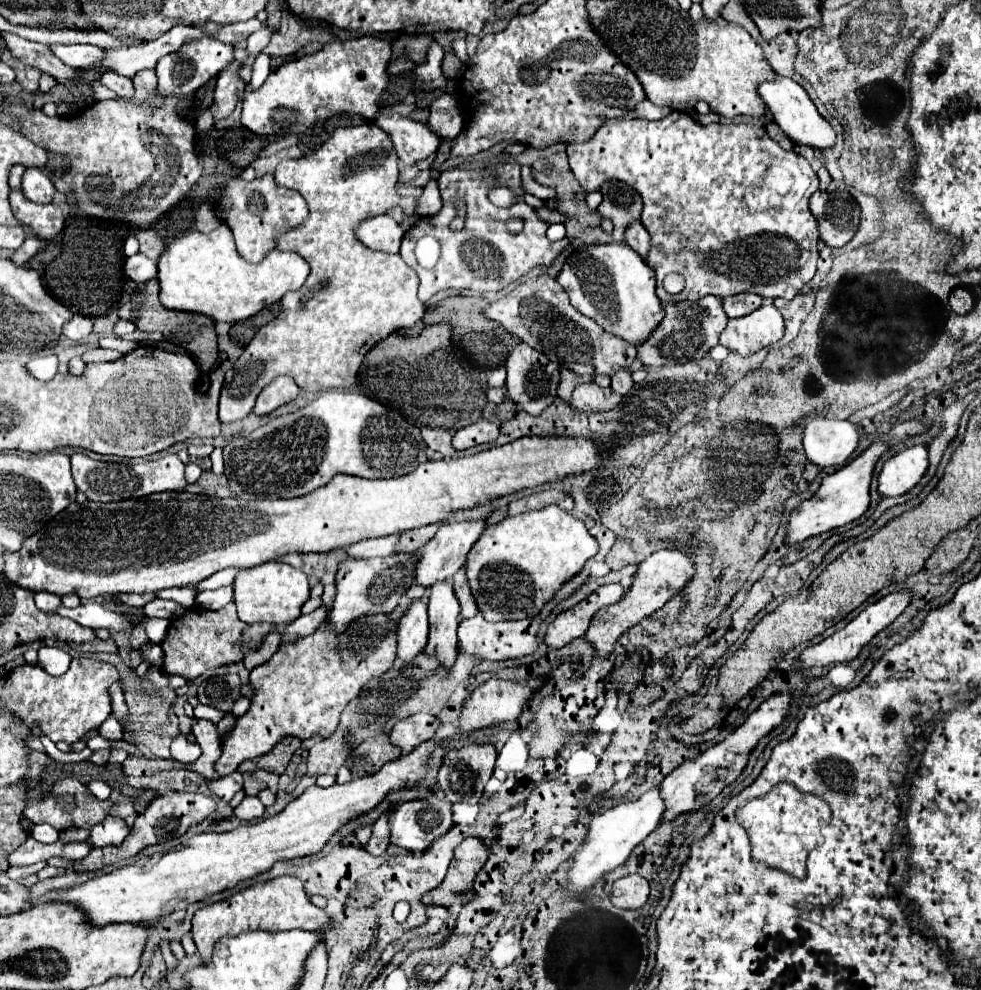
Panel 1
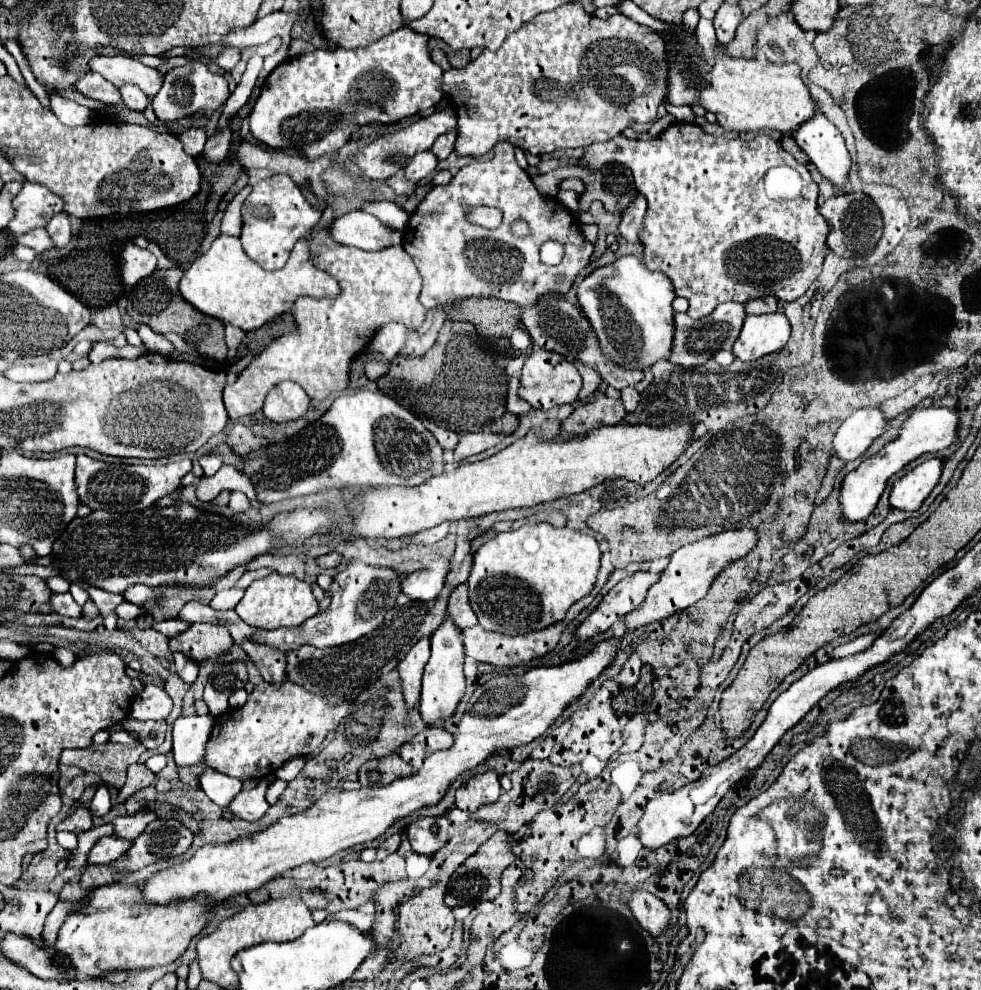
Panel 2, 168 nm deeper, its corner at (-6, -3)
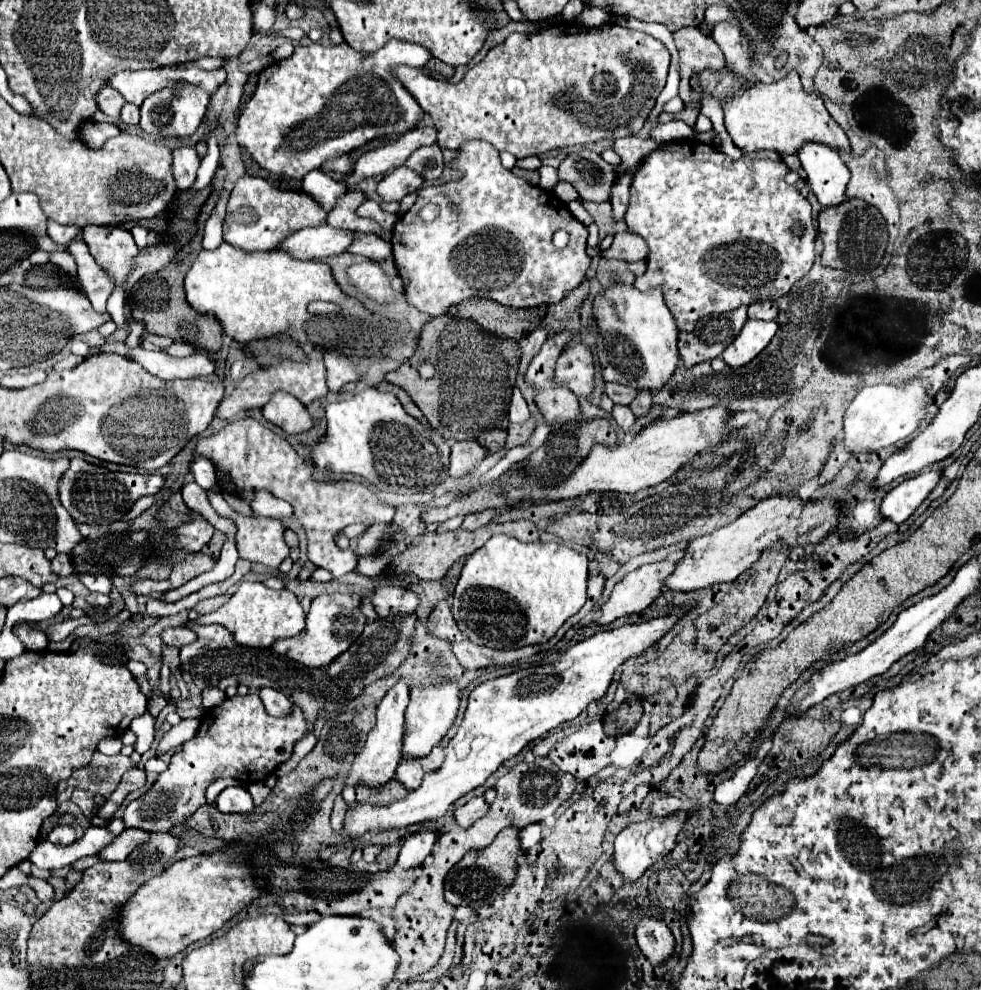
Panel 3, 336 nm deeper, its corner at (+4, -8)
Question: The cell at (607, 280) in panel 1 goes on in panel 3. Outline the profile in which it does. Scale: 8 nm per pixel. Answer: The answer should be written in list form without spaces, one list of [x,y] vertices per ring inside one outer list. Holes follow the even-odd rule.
[[[613,284],[595,296],[593,314],[599,324],[597,358],[605,382],[617,382],[635,390],[663,388],[679,364],[679,328],[663,302],[661,290],[639,292],[635,286]]]

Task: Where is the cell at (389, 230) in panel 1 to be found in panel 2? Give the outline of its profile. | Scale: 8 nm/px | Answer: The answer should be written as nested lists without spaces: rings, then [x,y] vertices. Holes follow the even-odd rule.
[[[351,211],[331,225],[331,237],[341,245],[359,247],[363,251],[381,251],[403,243],[403,231],[383,225],[365,211]]]

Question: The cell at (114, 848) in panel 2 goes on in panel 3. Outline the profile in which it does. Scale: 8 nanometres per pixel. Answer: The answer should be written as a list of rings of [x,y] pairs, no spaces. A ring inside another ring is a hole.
[[[127,828],[123,830],[115,842],[111,842],[111,846],[103,848],[99,852],[99,858],[105,860],[105,862],[117,862],[117,860],[123,860],[127,858],[139,844],[145,844],[149,840],[149,832],[145,830],[139,830],[139,828]]]

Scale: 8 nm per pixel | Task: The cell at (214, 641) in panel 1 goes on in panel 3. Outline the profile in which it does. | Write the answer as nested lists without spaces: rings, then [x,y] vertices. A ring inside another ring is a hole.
[[[187,626],[165,628],[165,630],[161,632],[161,640],[163,640],[163,644],[167,644],[167,646],[177,646],[177,648],[181,648],[181,646],[187,646],[187,644],[195,642],[195,632],[193,632],[191,628],[187,628]]]

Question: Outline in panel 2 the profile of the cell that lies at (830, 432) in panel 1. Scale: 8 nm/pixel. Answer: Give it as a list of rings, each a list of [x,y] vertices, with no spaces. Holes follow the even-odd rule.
[[[877,407],[859,409],[849,415],[837,429],[833,439],[833,453],[843,461],[855,461],[887,427],[889,421]]]

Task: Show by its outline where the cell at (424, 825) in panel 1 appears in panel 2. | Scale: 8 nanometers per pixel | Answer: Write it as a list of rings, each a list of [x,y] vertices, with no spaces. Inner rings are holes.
[[[445,815],[443,817],[419,817],[407,827],[405,833],[415,853],[433,855],[445,845],[449,825],[451,823]]]

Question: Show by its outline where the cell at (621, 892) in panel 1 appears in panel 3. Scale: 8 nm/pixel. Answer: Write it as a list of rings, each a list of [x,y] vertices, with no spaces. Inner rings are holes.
[[[643,916],[637,922],[635,938],[637,938],[641,952],[647,956],[647,960],[653,966],[665,962],[675,950],[675,938],[673,938],[671,930],[665,926],[665,922],[661,922],[657,918]]]

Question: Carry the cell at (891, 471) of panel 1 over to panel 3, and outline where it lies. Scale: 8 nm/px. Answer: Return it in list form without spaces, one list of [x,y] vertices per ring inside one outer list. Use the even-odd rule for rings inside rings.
[[[931,470],[897,484],[883,498],[883,504],[881,504],[883,518],[893,520],[895,524],[905,522],[921,506],[921,502],[933,492],[933,488],[939,484],[939,478],[941,478],[941,472]]]

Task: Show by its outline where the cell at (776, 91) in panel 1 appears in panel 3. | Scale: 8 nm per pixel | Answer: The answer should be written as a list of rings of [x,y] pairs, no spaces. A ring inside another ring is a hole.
[[[813,142],[803,146],[797,156],[807,172],[807,184],[817,196],[821,208],[833,208],[847,200],[845,186],[849,182],[849,168],[835,150]]]

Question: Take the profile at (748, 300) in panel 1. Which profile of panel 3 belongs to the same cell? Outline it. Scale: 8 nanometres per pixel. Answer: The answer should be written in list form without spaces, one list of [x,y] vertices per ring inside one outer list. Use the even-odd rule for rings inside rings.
[[[773,300],[765,302],[755,302],[749,306],[749,318],[759,318],[759,320],[775,320],[777,318],[777,304]]]

